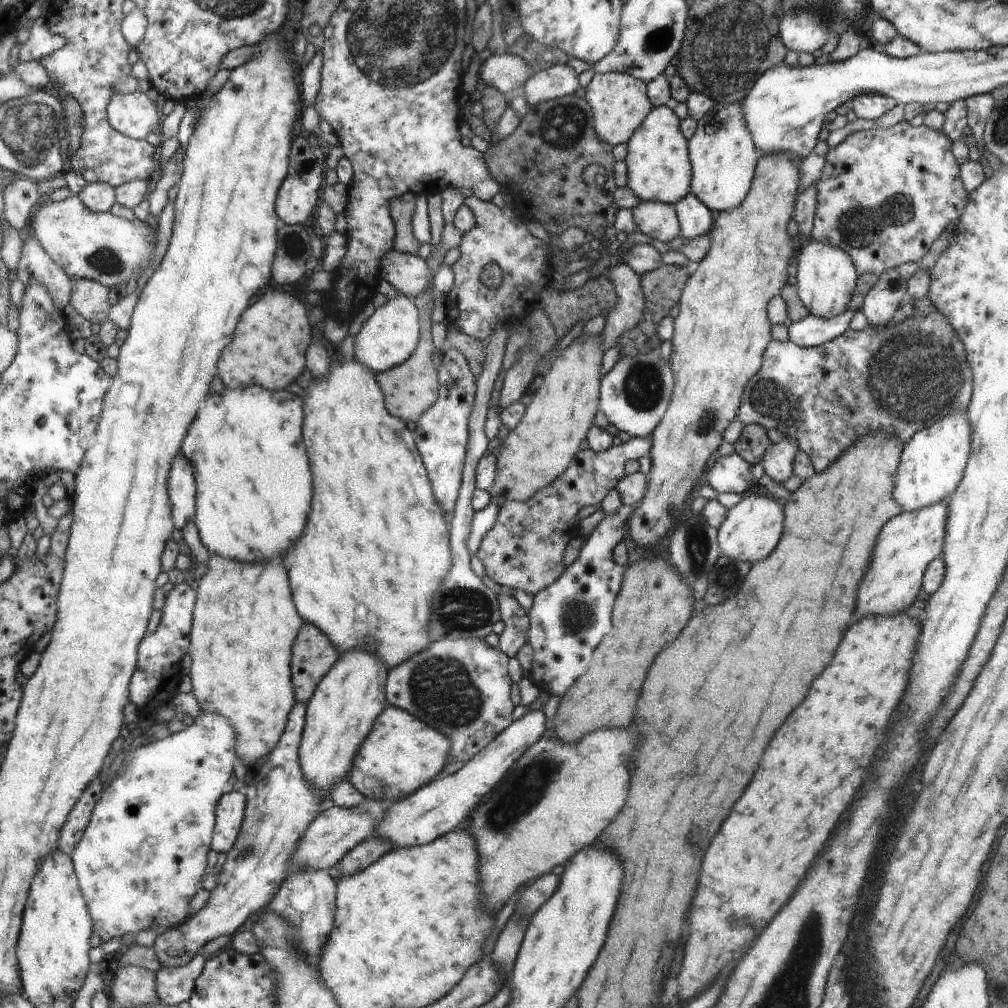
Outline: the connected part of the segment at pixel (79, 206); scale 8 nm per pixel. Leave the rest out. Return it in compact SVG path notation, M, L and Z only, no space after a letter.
M79 195L63 201L46 199L37 209L32 227L44 250L72 279L87 278L118 288L150 268L156 254L156 231L148 222L127 220L112 212L94 212Z

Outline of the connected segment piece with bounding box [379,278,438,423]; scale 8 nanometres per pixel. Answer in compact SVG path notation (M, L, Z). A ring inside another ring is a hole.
M433 278L429 287L417 298L414 304L418 309L418 320L420 334L418 335L418 350L414 352L406 363L399 364L398 367L391 368L390 371L380 373L380 388L384 388L384 396L388 396L388 408L392 408L392 416L399 417L400 420L408 422L418 422L418 420L436 403L438 399L438 380L436 380L436 370L432 366L432 356L434 356L434 342L432 342L432 322L431 317L434 309L432 300Z

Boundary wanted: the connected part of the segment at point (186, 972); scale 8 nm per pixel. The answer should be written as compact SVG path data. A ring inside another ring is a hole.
M198 955L190 964L178 968L162 967L158 972L160 1000L167 1005L189 1001L196 990L196 982L206 970L208 959Z

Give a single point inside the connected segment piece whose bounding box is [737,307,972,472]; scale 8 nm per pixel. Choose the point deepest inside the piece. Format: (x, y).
(900, 378)

